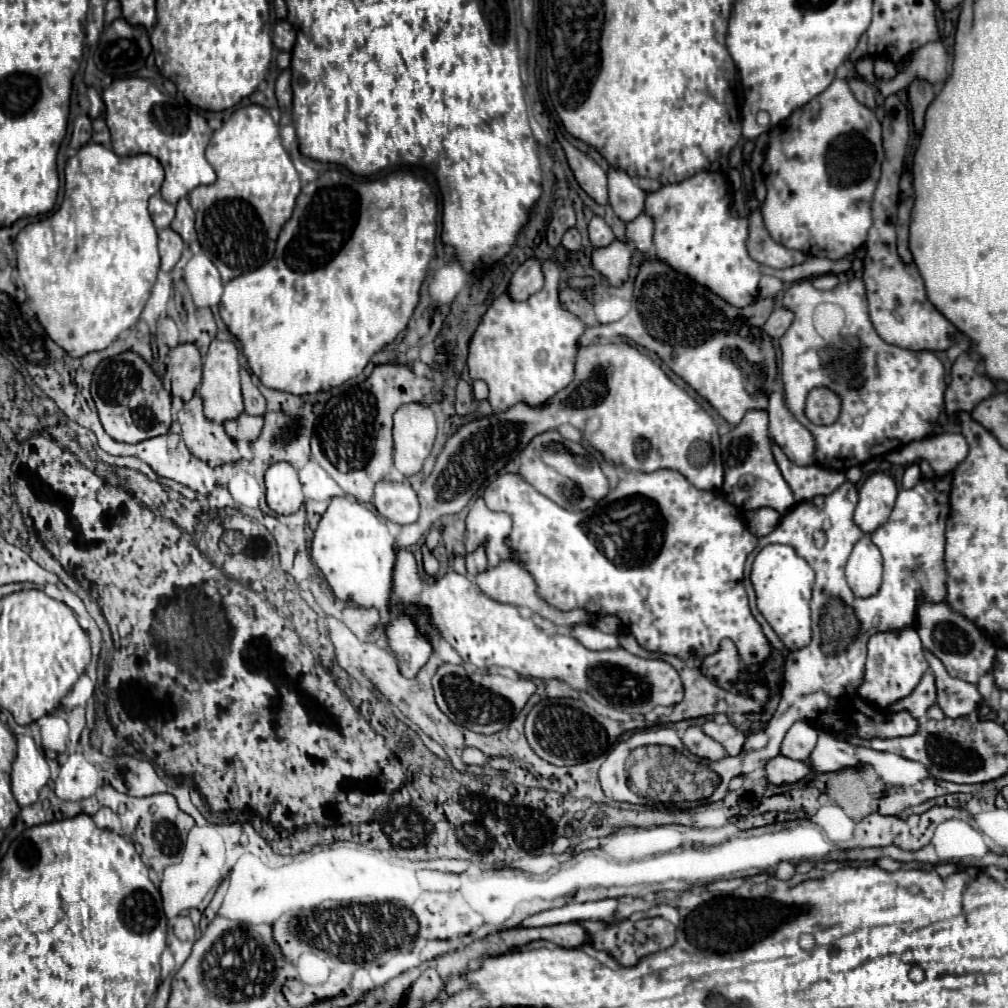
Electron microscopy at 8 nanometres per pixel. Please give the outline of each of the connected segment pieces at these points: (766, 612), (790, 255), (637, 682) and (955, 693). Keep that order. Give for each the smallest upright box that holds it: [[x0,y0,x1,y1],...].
[[752,545,814,649],[748,209,806,269],[392,549,682,715],[926,653,982,717]]

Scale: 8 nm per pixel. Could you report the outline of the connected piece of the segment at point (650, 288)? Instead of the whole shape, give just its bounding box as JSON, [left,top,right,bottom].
[580,259,776,425]

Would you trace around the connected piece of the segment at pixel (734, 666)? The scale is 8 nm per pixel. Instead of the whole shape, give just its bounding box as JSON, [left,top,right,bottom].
[702,639,742,687]

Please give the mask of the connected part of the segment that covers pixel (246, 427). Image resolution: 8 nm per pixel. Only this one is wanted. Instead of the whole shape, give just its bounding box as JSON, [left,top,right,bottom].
[224,413,262,441]

